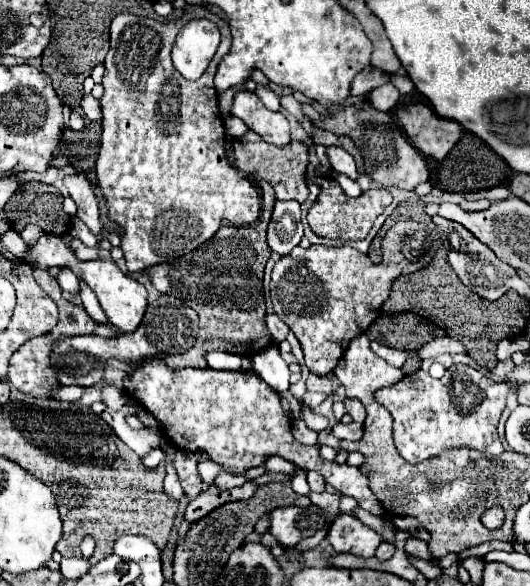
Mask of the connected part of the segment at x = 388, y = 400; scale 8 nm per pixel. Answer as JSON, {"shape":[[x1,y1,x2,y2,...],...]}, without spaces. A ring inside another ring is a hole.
{"shape":[[456,364,450,366,440,380,434,380,422,370,404,376,402,382,376,392,376,400,390,410,394,444,400,456,410,464,456,446,474,446,476,450,484,450,484,454,498,456,504,452,496,432,508,396,508,386,504,386,506,384,494,382,470,366]]}

